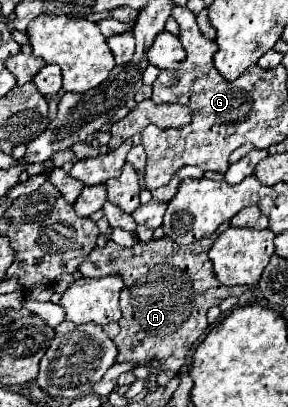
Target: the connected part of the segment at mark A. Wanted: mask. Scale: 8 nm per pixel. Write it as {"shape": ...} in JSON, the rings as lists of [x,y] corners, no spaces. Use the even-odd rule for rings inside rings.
{"shape":[[[163,237],[151,239],[149,243],[137,243],[131,249],[107,241],[103,249],[95,247],[89,253],[79,267],[83,277],[105,277],[117,273],[125,279],[121,293],[121,331],[113,339],[119,349],[117,361],[135,361],[151,371],[147,361],[159,359],[163,363],[161,371],[179,371],[185,365],[191,349],[209,329],[207,311],[219,305],[223,299],[241,297],[247,291],[245,285],[225,287],[217,281],[213,265],[207,257],[211,245],[211,237],[191,245],[177,245],[171,237]]]}

